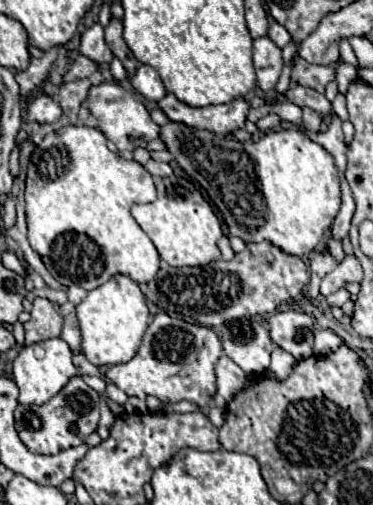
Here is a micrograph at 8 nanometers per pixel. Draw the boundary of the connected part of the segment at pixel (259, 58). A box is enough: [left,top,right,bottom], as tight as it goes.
[252,37,282,91]

